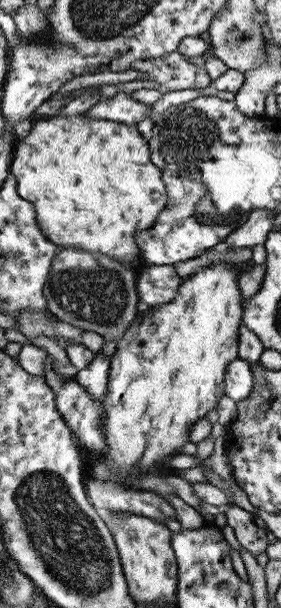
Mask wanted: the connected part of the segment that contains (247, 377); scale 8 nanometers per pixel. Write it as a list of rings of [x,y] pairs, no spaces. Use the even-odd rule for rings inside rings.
[[[234,360],[227,367],[224,395],[236,403],[248,399],[255,387],[255,382],[251,364],[246,360]]]

